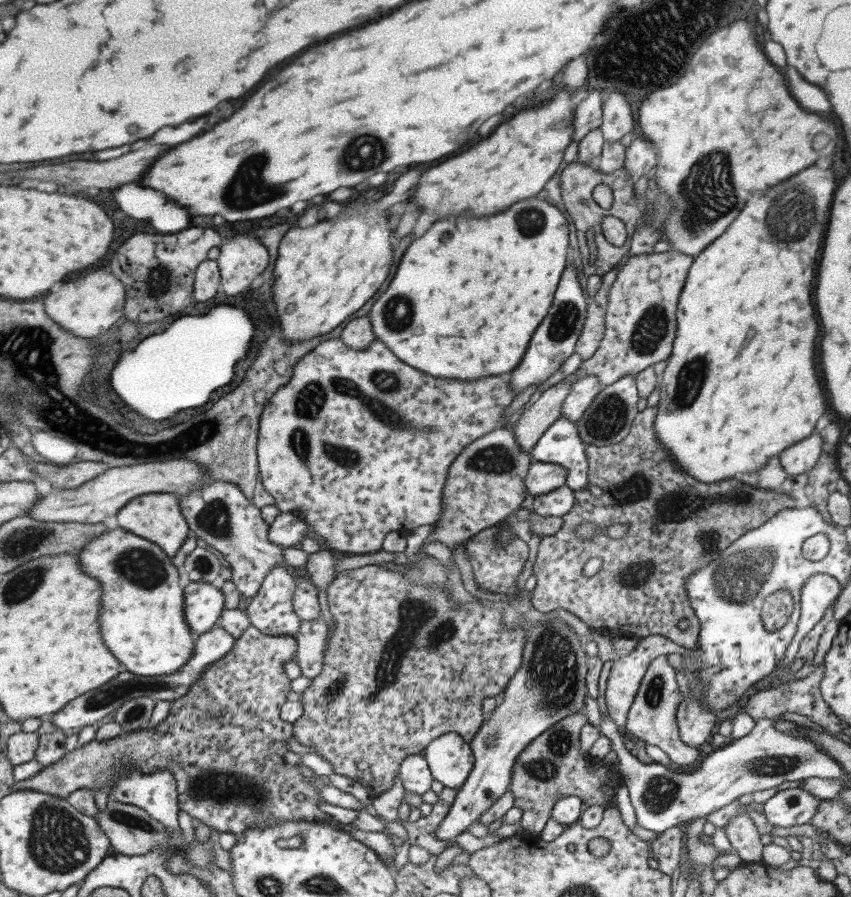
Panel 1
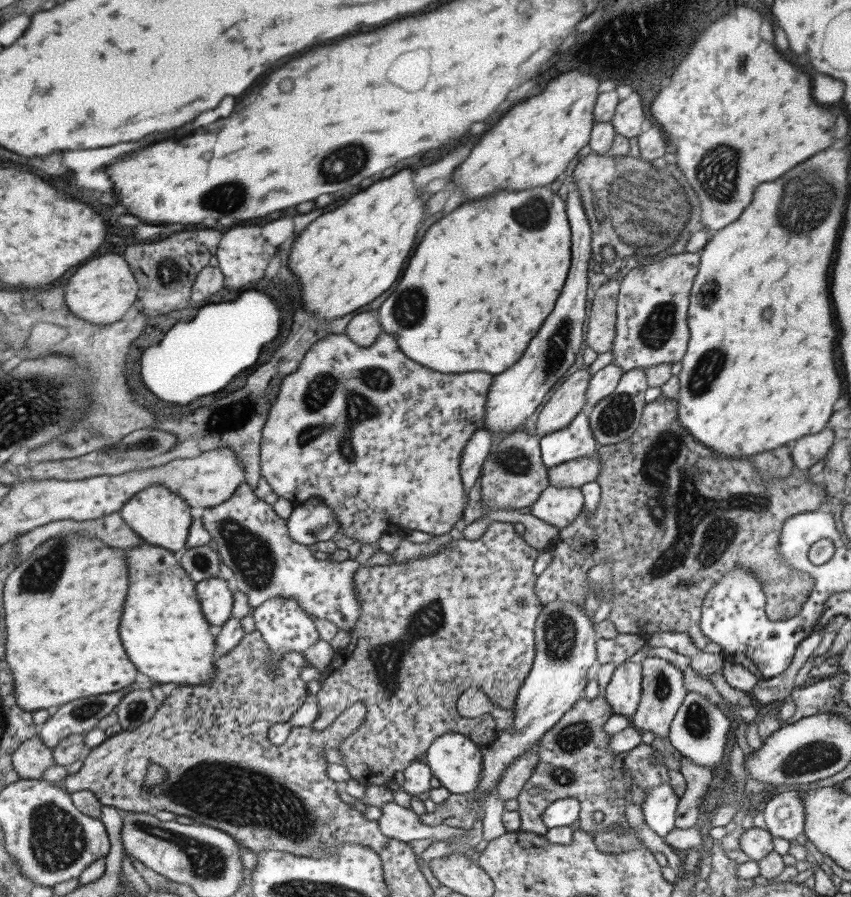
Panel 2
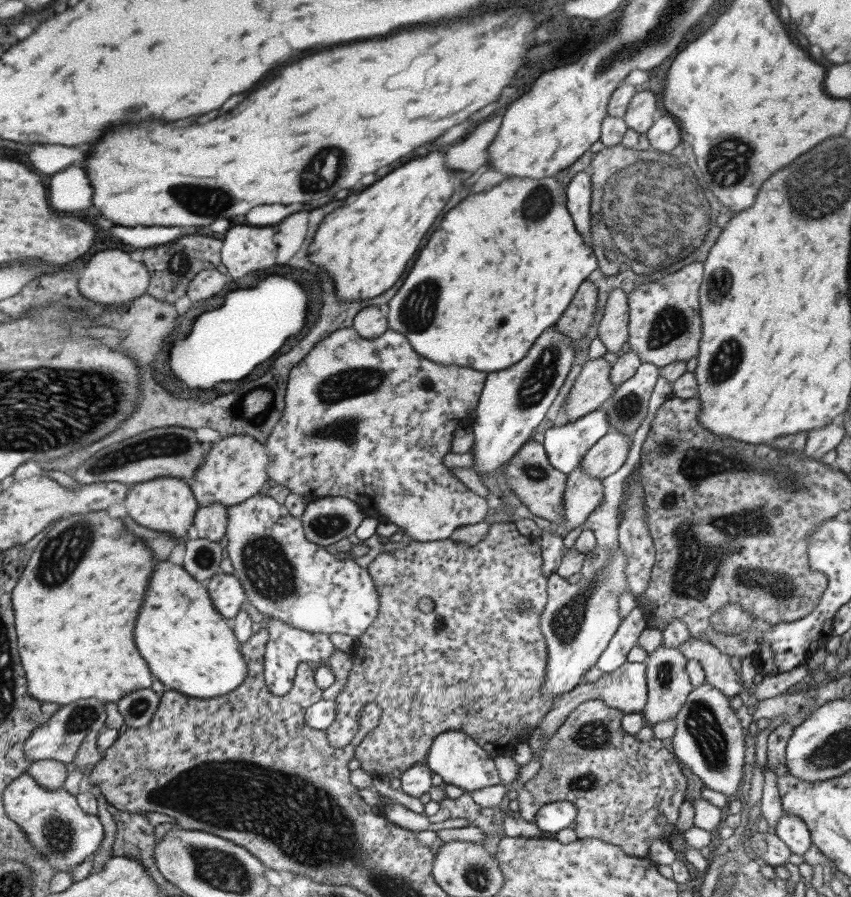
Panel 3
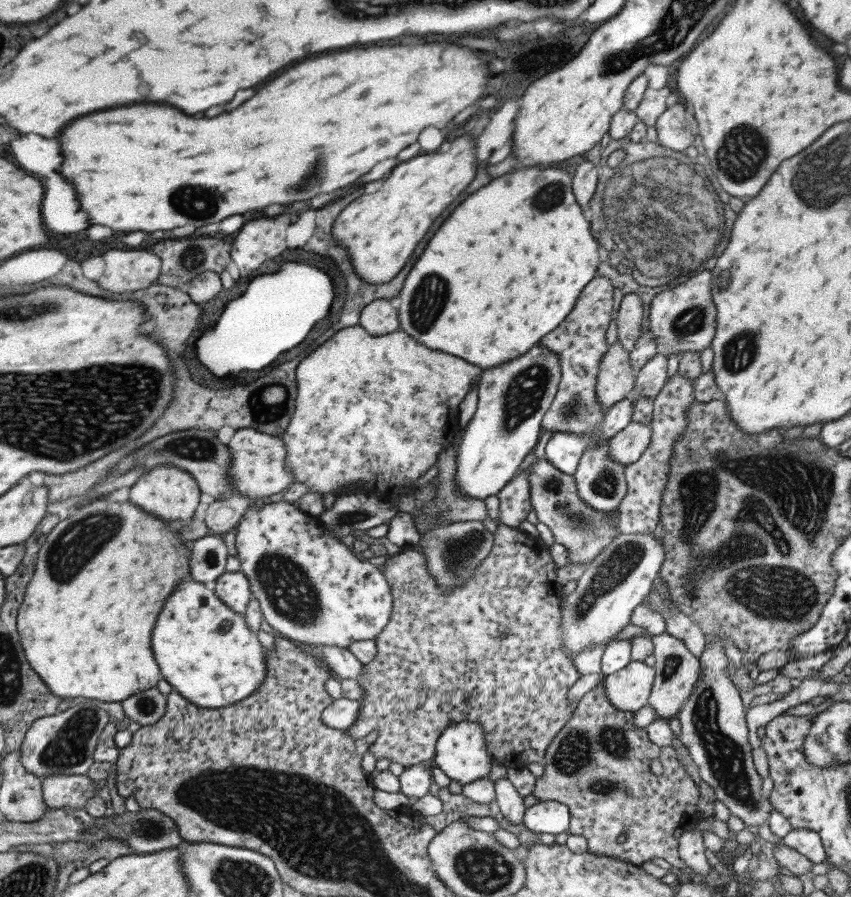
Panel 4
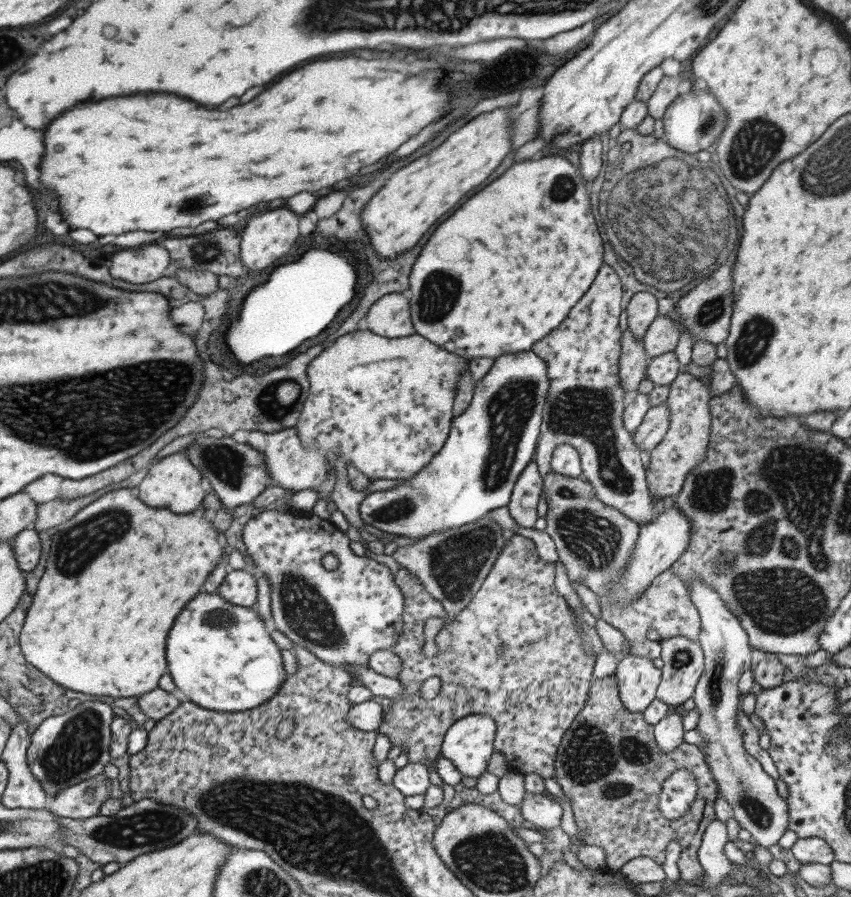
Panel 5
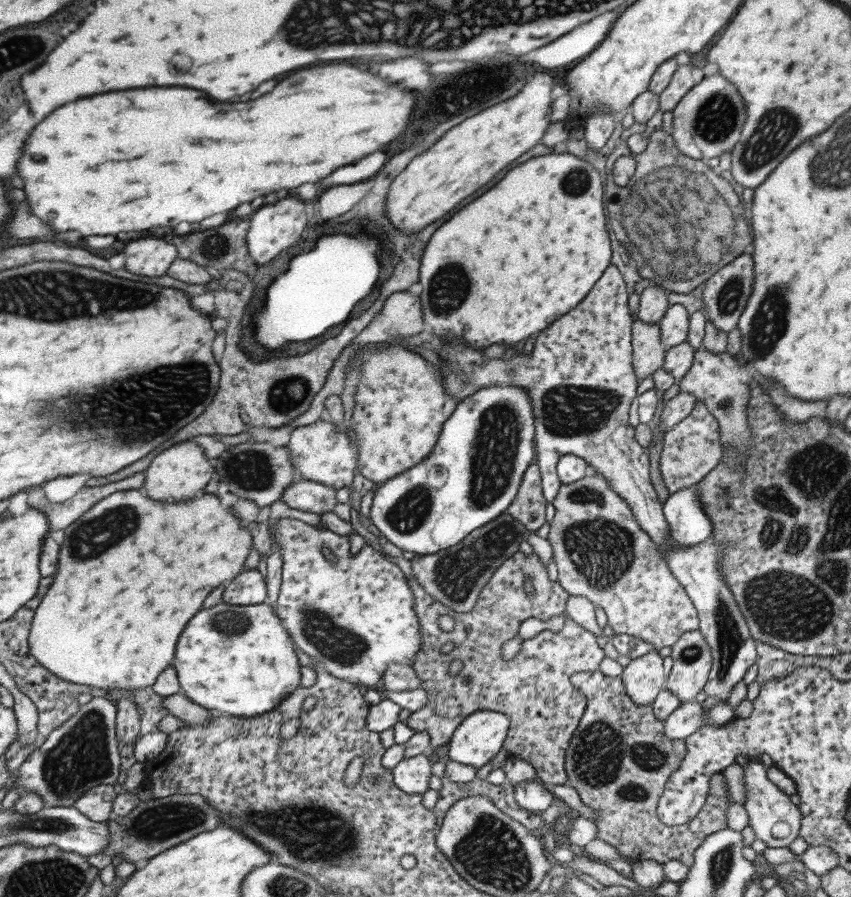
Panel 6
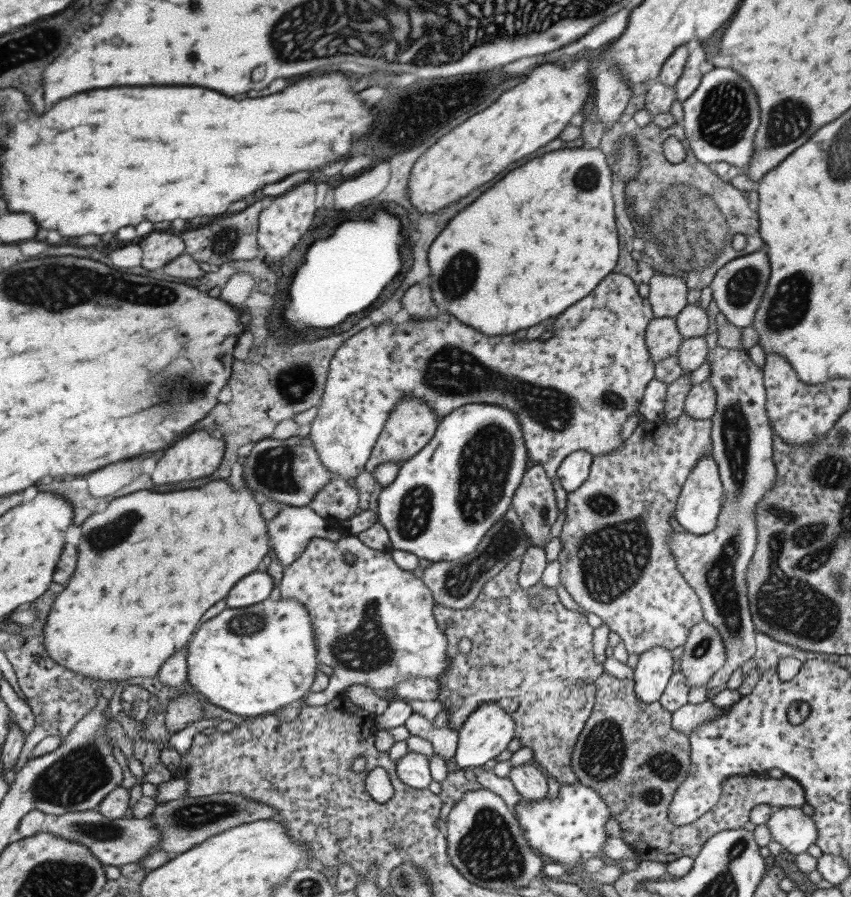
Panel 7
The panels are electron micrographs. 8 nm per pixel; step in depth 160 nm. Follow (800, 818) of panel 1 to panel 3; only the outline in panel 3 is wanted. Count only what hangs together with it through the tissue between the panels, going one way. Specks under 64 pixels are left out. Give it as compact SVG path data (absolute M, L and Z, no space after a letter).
M781 814L775 824L775 835L793 854L801 855L807 850L810 835L806 825L793 814Z

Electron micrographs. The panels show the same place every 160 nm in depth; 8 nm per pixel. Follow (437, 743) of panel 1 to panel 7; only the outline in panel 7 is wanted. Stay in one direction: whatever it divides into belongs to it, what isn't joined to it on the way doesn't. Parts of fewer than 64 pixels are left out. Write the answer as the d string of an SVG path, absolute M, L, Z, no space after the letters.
M486 702L478 706L457 730L458 737L452 766L458 769L481 767L488 760L495 759L514 737L514 727L512 717L508 715L508 712L499 708L495 702Z

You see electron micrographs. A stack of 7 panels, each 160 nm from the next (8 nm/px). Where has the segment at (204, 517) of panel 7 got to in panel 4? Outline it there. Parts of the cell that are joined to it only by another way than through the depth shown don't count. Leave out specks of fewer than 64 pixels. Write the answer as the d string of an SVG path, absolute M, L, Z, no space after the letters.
M113 496L97 498L94 501L90 499L86 503L78 505L67 518L60 520L47 533L43 545L37 553L33 572L26 584L24 595L18 608L16 631L20 638L24 657L29 662L28 665L35 670L35 674L44 682L51 694L62 698L77 698L77 696L81 696L81 698L92 698L101 700L101 702L120 702L132 694L155 687L162 679L159 667L156 662L153 662L153 656L151 656L149 636L151 636L151 628L153 628L155 616L159 614L159 610L161 610L165 598L169 596L169 592L173 590L173 586L177 582L181 582L181 578L189 580L187 560L191 550L187 549L177 536L177 530L171 531L163 527L161 518L150 512L145 514L143 509L131 504L128 500L125 503L117 503Z

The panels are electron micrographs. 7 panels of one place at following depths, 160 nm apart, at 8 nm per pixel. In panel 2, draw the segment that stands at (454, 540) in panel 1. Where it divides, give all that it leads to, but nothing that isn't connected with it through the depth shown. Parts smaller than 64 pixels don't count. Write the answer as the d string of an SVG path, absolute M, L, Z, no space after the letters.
M525 431L505 434L483 459L479 471L479 498L485 510L525 509L548 487L547 467L541 462L539 439Z

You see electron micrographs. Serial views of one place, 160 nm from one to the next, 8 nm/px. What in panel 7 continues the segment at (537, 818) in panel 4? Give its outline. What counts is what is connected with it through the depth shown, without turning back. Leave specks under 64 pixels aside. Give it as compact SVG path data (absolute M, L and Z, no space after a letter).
M533 761L511 768L505 777L511 781L519 797L525 801L535 803L546 796L546 776Z

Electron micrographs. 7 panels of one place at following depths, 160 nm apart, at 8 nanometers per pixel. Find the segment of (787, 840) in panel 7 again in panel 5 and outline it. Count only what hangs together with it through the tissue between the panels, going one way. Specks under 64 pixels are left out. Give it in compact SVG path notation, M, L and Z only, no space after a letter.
M696 577L690 582L687 592L693 606L697 609L700 618L700 631L697 642L700 644L703 653L703 672L695 685L691 700L699 715L694 729L706 740L704 762L713 777L717 793L727 802L733 813L733 819L738 823L739 828L746 830L751 835L751 840L756 844L768 848L778 842L781 834L787 830L789 824L789 809L783 798L777 794L773 778L767 776L761 769L760 763L752 758L743 749L741 743L745 735L737 727L735 713L740 706L741 694L737 689L737 680L742 672L751 671L750 658L752 648L749 646L747 633L741 628L736 616L723 604L718 592L715 592L708 584L703 584Z

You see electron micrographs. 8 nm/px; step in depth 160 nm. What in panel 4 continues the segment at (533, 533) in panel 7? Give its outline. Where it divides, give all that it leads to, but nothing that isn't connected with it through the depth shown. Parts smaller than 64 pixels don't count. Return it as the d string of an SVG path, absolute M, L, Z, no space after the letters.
M528 469L511 478L497 492L496 497L500 522L505 526L517 528L532 509L529 498Z

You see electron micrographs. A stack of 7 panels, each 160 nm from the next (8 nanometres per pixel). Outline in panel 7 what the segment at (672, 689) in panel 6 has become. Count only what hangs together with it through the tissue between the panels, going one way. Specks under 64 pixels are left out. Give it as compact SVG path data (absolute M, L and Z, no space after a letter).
M704 620L694 624L683 643L679 670L688 688L706 686L706 682L724 663L724 644L719 633Z

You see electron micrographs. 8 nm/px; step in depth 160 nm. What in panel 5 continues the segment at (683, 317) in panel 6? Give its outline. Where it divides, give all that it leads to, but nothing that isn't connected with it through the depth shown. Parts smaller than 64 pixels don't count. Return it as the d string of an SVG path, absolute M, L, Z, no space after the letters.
M663 315L655 317L642 337L647 358L653 358L675 349L680 333L676 323Z

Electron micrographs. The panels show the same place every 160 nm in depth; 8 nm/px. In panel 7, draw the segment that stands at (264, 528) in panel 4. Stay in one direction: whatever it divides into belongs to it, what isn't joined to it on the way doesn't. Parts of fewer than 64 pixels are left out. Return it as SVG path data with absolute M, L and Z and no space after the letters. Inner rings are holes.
M353 535L341 537L337 541L310 538L303 552L283 569L278 588L280 597L292 598L305 607L312 624L316 659L319 664L332 668L327 687L316 693L309 692L303 699L303 703L309 706L321 706L329 702L352 684L368 686L376 693L390 694L392 688L402 680L425 677L435 681L448 667L446 638L433 618L432 606L435 602L430 590L411 571L395 565L391 559L391 550L368 548ZM345 552L355 556L353 563L345 564Z

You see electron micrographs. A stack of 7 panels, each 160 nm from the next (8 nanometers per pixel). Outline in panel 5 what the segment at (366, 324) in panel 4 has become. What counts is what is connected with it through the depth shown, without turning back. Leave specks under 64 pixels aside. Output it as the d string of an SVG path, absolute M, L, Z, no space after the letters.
M390 293L375 300L364 316L367 329L376 336L393 339L415 334L409 315L409 300Z

